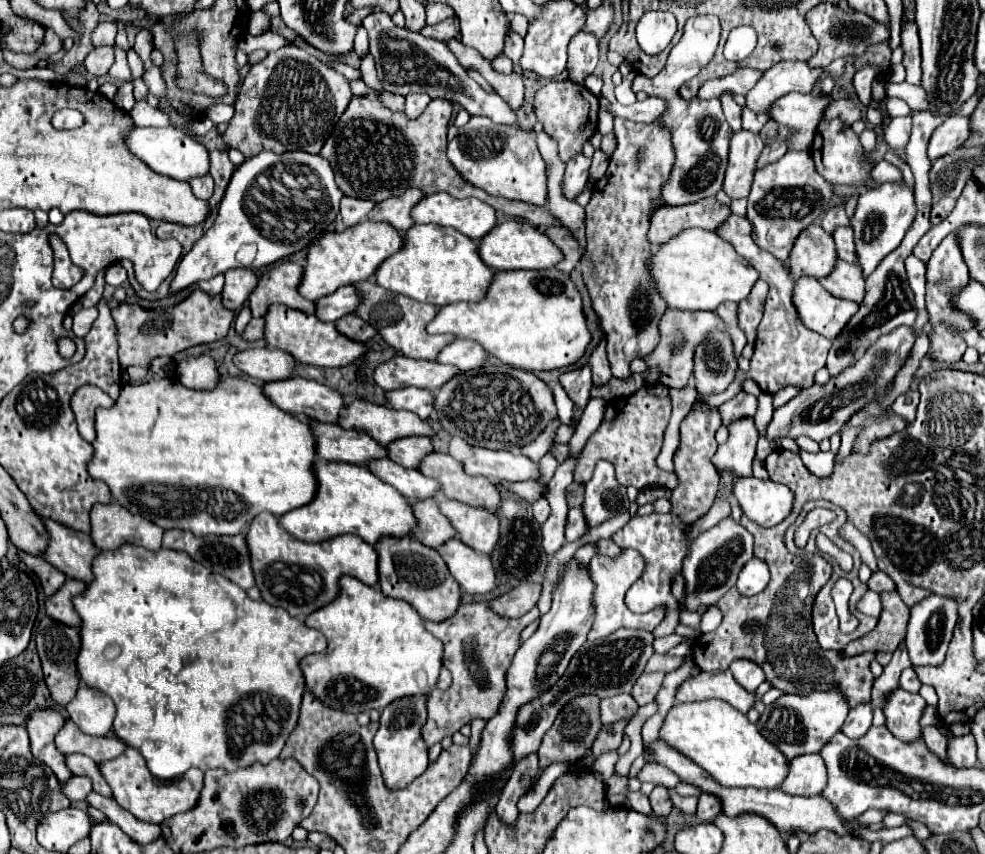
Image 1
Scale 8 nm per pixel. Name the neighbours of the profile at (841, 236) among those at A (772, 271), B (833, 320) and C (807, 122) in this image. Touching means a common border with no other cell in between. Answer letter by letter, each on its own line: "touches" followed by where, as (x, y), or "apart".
A: apart
B: apart
C: apart

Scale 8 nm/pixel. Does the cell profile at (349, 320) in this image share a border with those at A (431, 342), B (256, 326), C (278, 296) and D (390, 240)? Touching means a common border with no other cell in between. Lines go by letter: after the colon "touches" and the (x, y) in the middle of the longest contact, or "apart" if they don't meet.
A: touches (366, 322)
B: apart
C: apart
D: apart

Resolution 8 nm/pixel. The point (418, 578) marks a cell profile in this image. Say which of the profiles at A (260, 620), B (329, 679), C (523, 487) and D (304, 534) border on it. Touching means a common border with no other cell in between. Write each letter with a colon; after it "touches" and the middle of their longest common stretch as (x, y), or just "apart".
A: apart
B: touches (402, 600)
C: apart
D: touches (391, 535)

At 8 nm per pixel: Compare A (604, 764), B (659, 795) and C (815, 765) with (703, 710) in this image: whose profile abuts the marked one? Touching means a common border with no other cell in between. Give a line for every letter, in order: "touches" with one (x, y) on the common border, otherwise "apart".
A: apart
B: apart
C: touches (785, 775)

